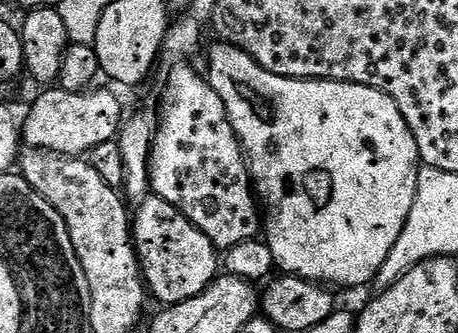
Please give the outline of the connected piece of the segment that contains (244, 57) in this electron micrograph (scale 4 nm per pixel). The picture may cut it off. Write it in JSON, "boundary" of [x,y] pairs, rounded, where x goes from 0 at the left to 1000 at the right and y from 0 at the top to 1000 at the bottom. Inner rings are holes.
{"boundary":[[[472,126],[454,156],[450,237],[485,294],[502,366],[515,393],[515,411],[533,441],[533,471],[541,477],[541,514],[550,523],[559,586],[572,616],[572,709],[590,739],[590,763],[598,763],[605,808],[614,820],[679,841],[701,859],[723,859],[727,868],[810,856],[834,787],[843,787],[852,751],[860,751],[886,679],[886,655],[895,655],[895,619],[904,619],[904,595],[913,571],[913,523],[921,502],[913,426],[904,426],[904,402],[895,402],[895,378],[886,378],[886,354],[878,354],[860,294],[852,294],[834,270],[817,270],[808,258],[788,252],[736,240],[644,240],[631,228],[590,222],[590,210],[572,210],[572,198],[563,198],[563,186],[546,174],[546,162],[537,162],[511,132],[487,126]]]}

